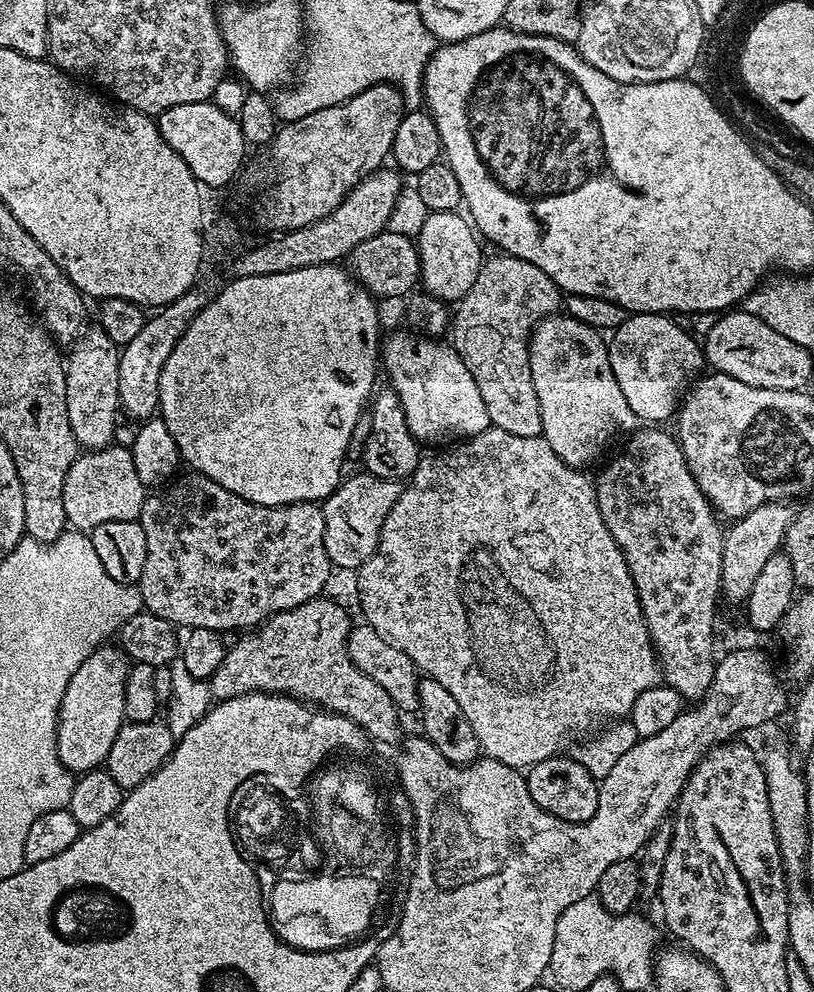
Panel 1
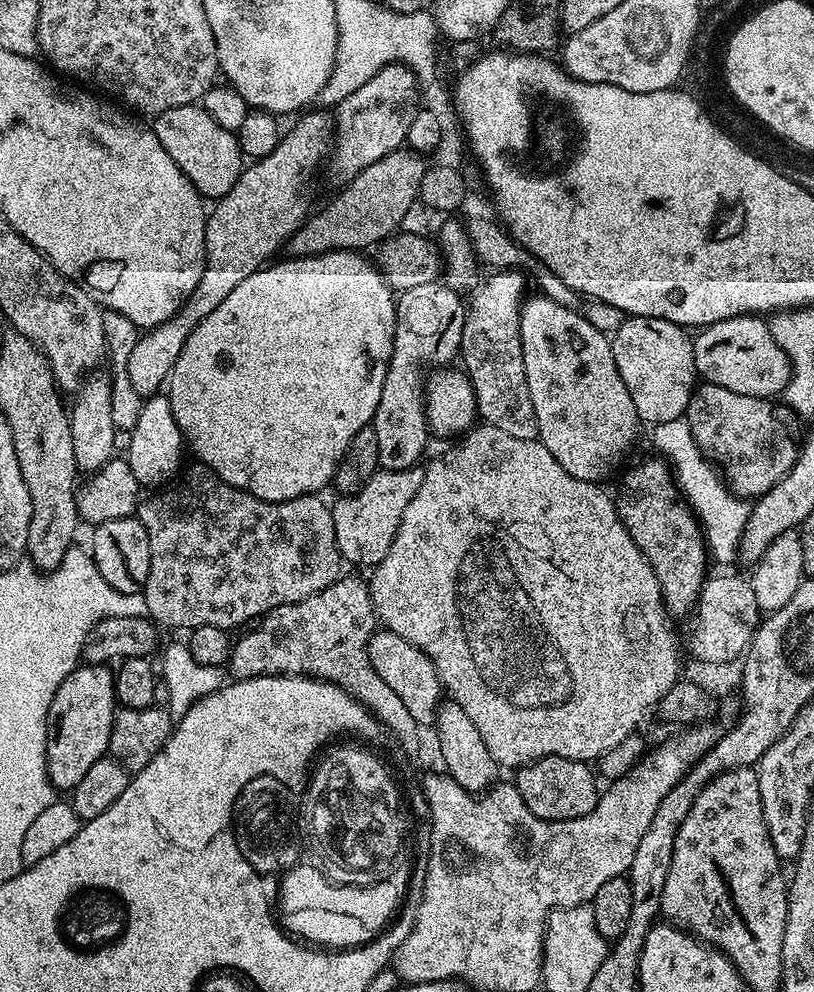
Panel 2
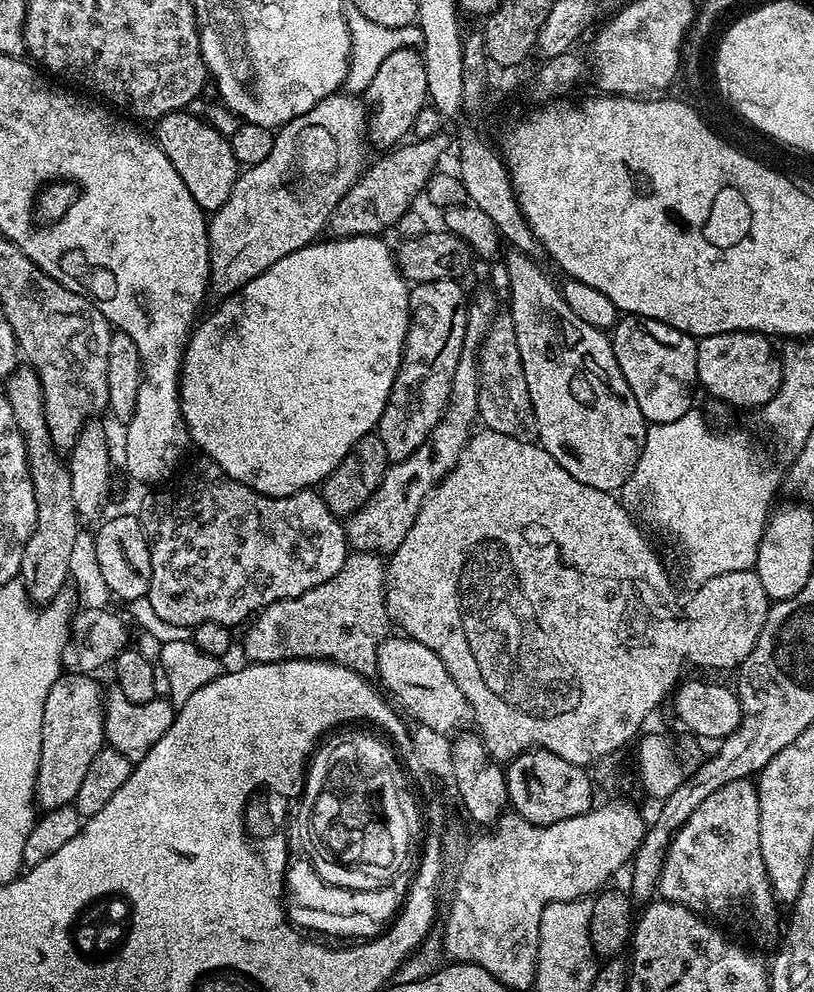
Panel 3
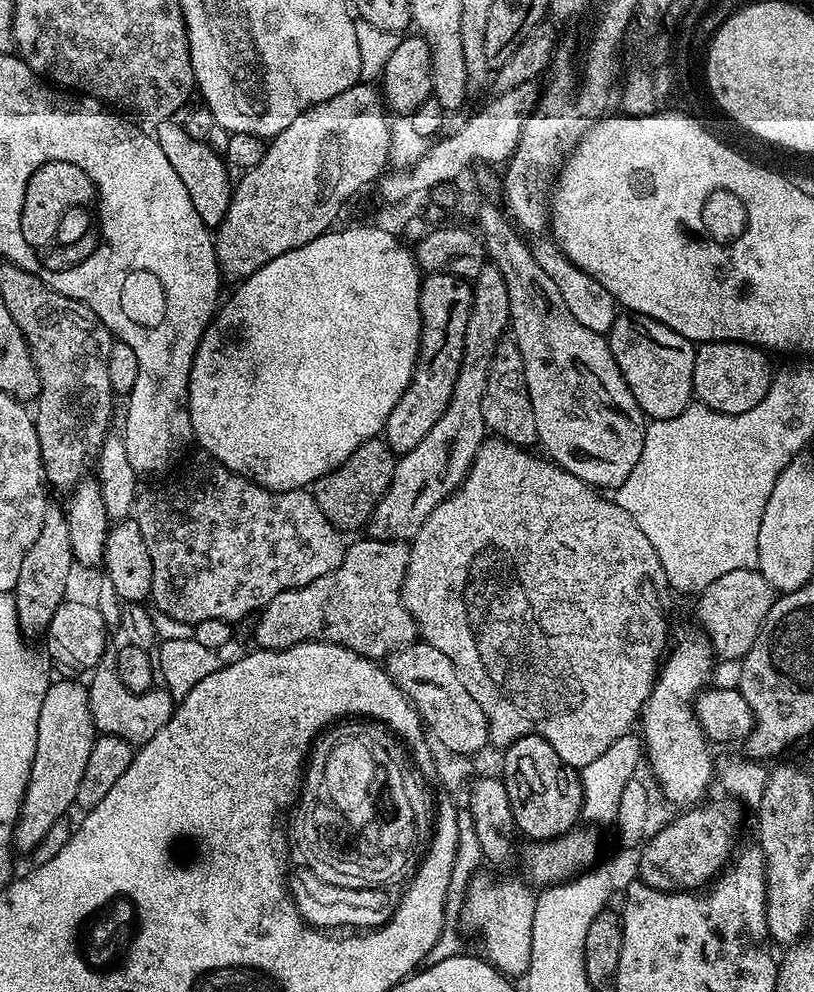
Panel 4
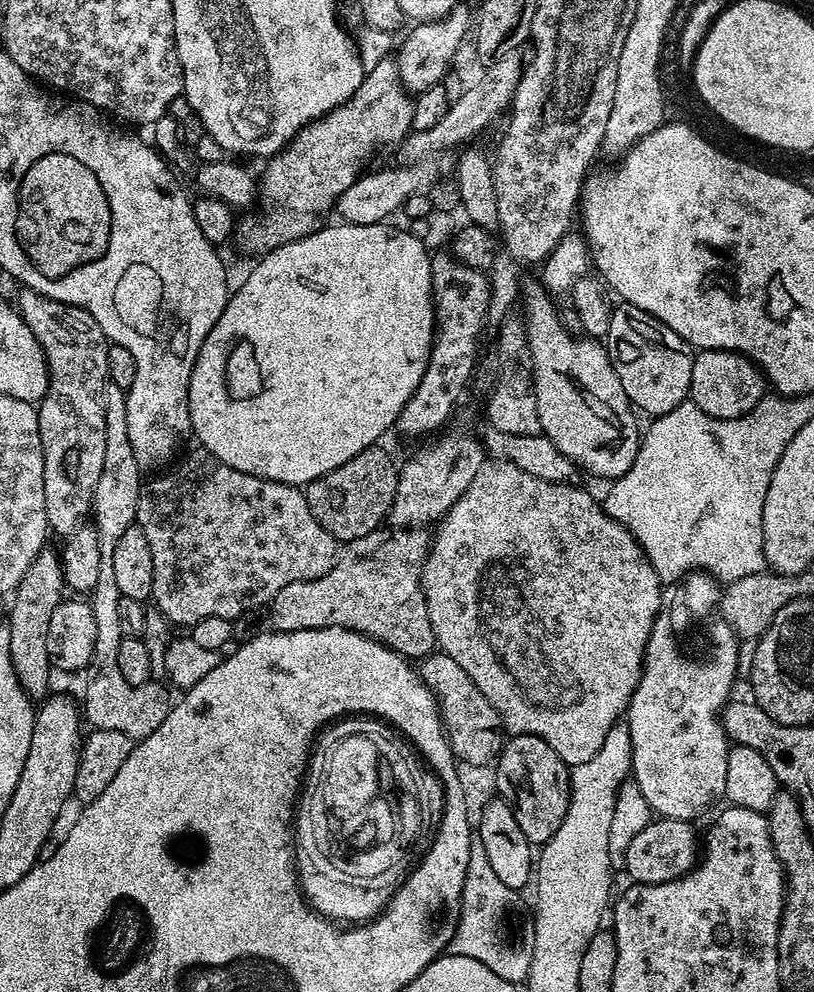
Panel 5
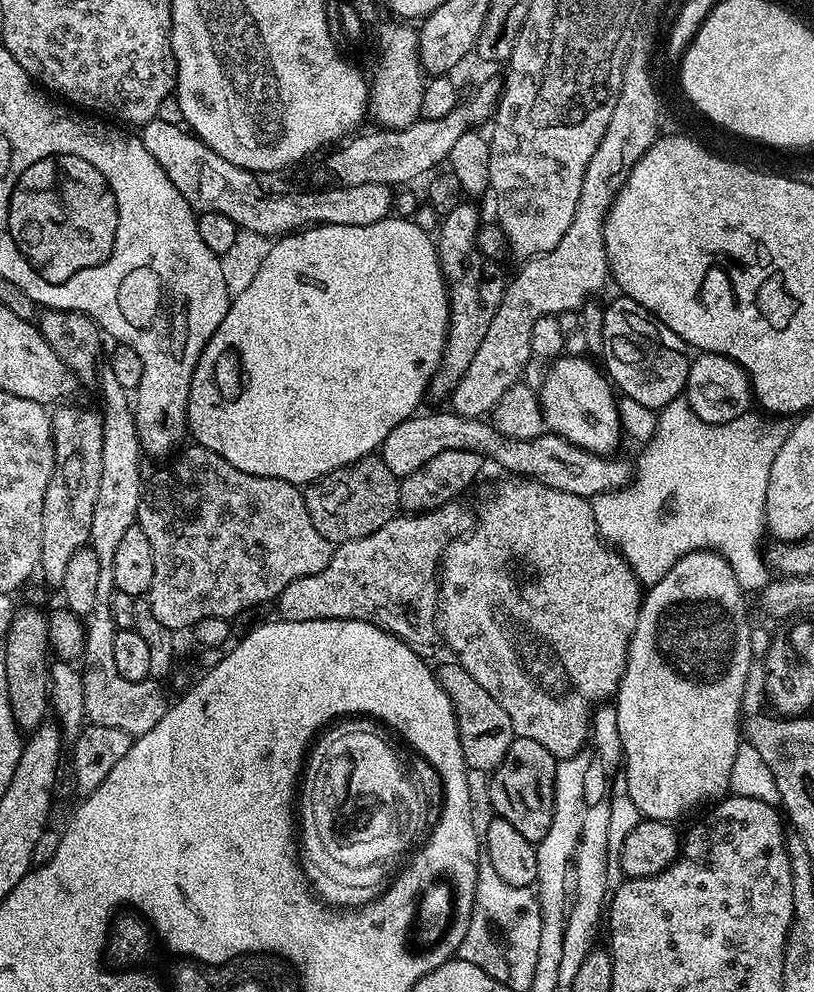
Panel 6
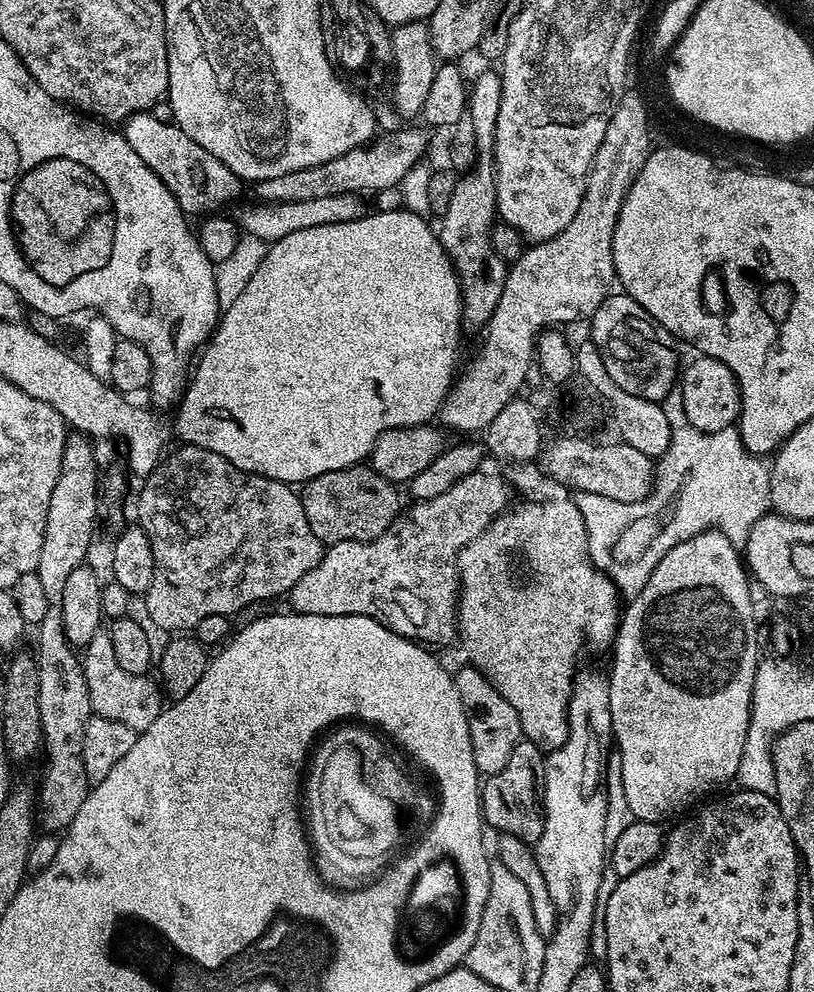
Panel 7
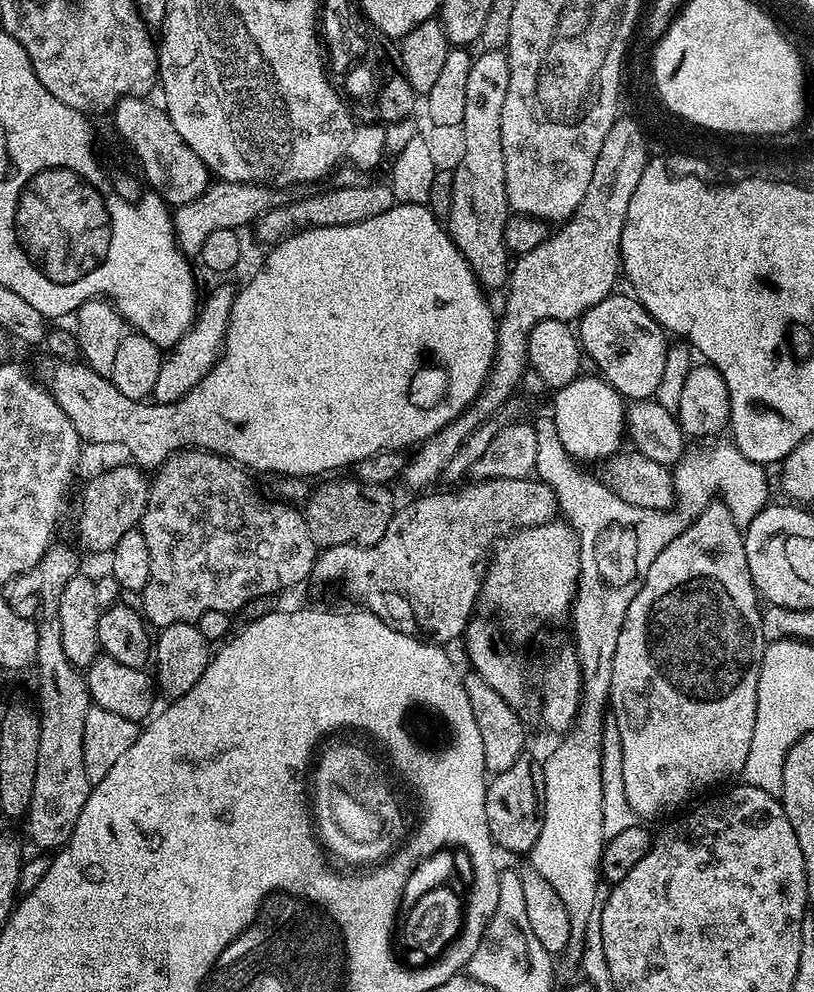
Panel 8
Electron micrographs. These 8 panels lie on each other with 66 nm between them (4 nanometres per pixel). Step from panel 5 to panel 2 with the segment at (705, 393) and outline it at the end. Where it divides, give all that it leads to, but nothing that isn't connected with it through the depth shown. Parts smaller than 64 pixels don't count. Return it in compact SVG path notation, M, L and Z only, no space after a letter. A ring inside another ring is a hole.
M759 315L735 316L699 329L692 349L697 377L714 386L726 386L734 394L776 398L791 385L792 362L786 350L774 342L768 320Z

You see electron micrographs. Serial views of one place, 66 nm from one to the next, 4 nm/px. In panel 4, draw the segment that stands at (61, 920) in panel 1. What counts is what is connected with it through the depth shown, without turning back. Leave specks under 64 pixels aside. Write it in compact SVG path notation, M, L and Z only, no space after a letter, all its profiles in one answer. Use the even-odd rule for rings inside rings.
M112 892L112 896L104 896L92 912L84 912L80 920L76 920L76 928L72 928L72 948L76 948L76 960L92 972L92 976L116 976L116 972L124 972L128 968L128 960L132 960L132 952L136 952L136 944L140 944L140 932L144 932L144 912L140 912L140 900L132 896L132 892Z

